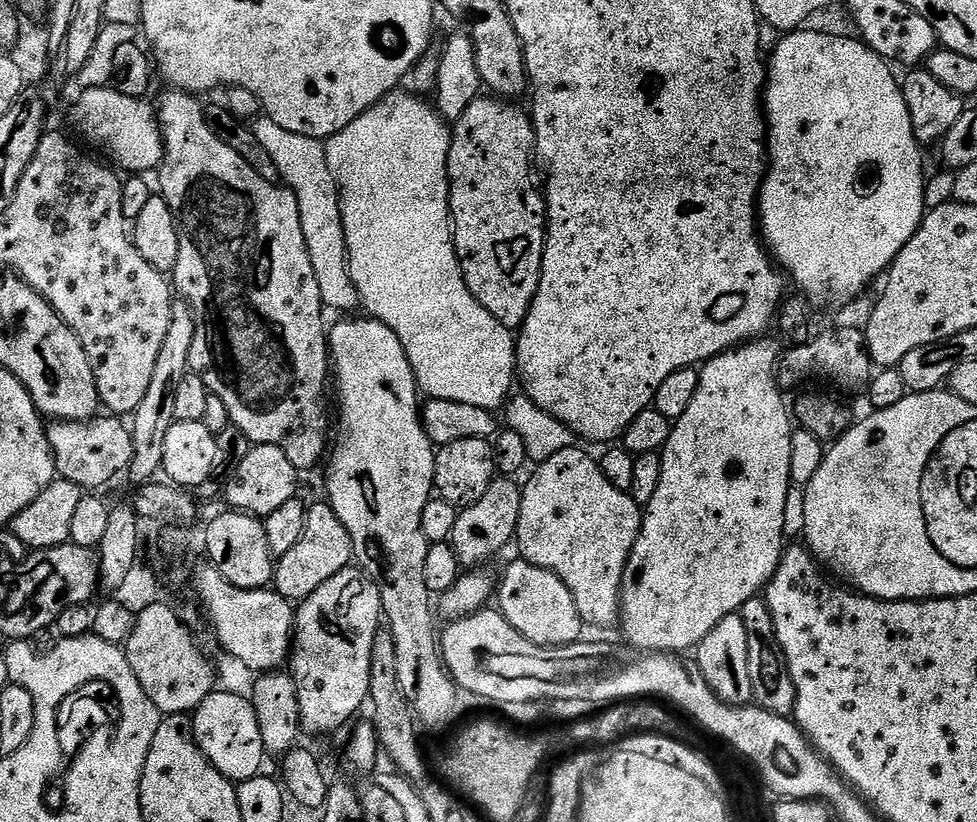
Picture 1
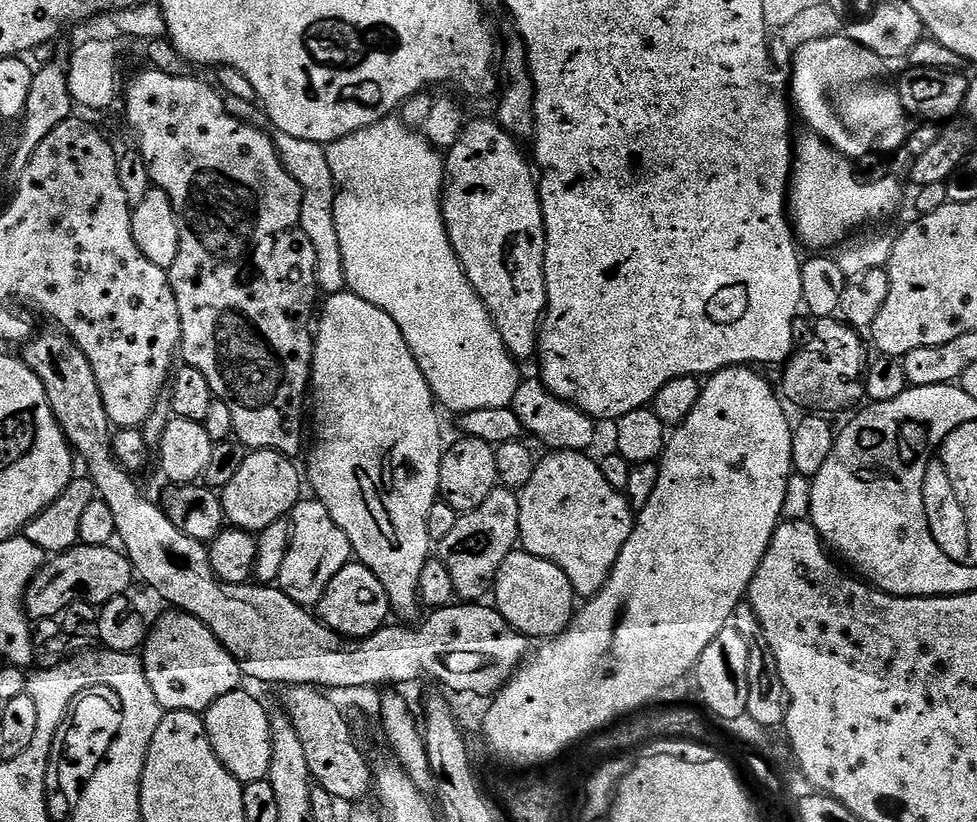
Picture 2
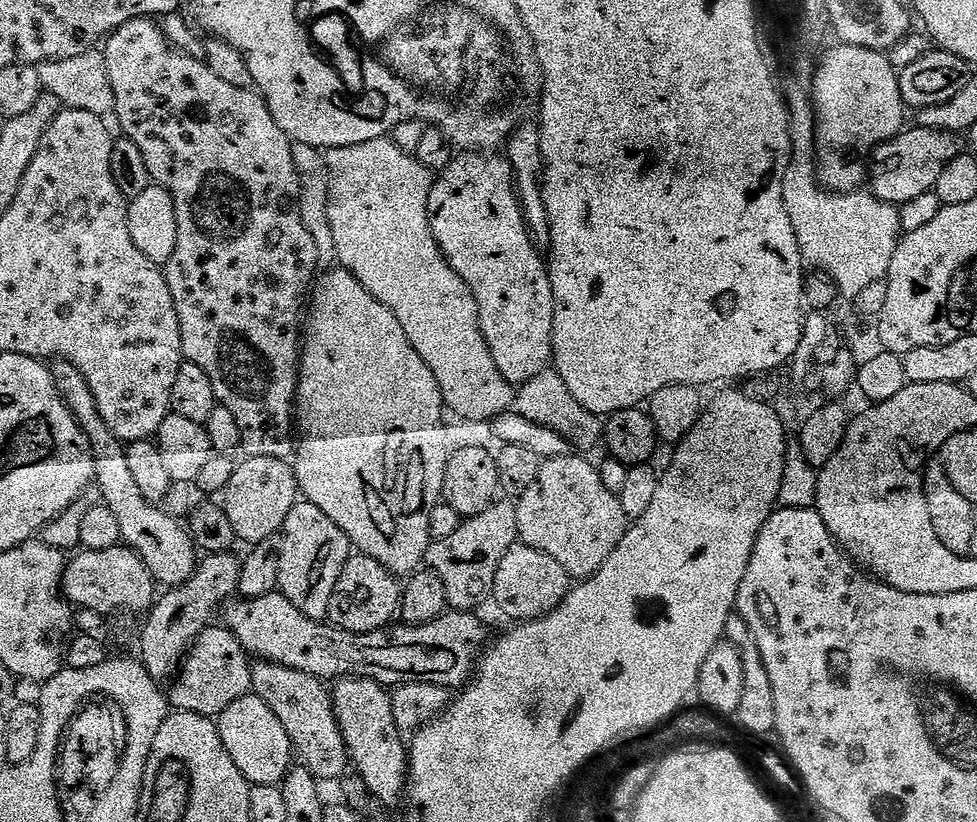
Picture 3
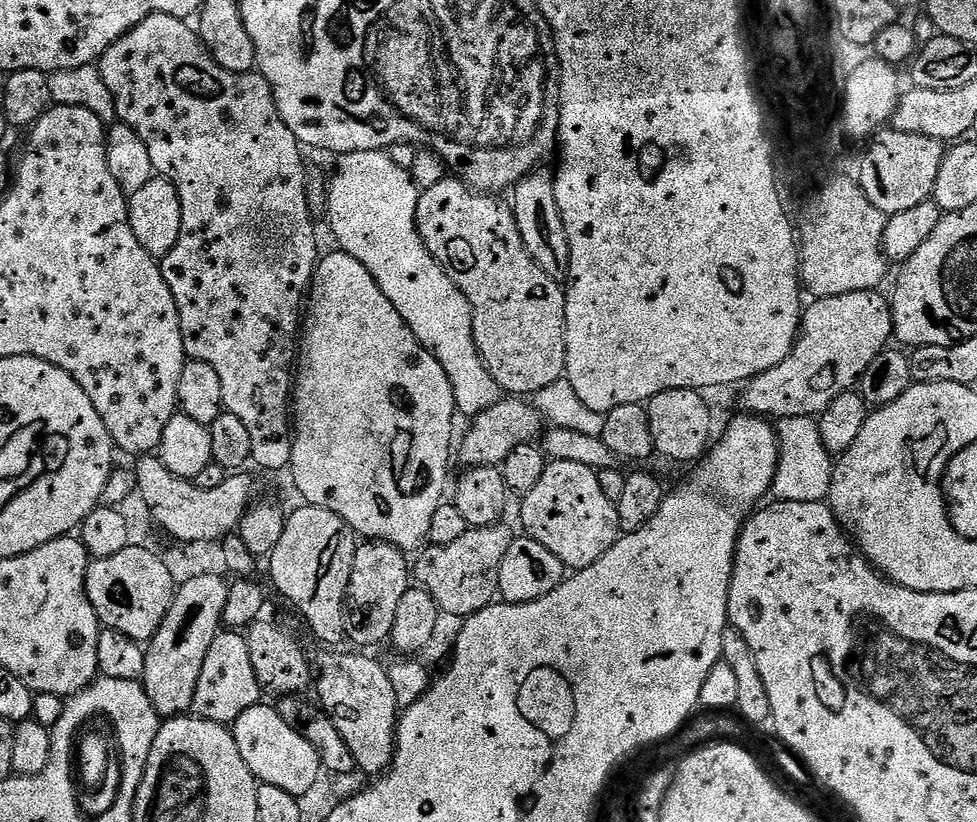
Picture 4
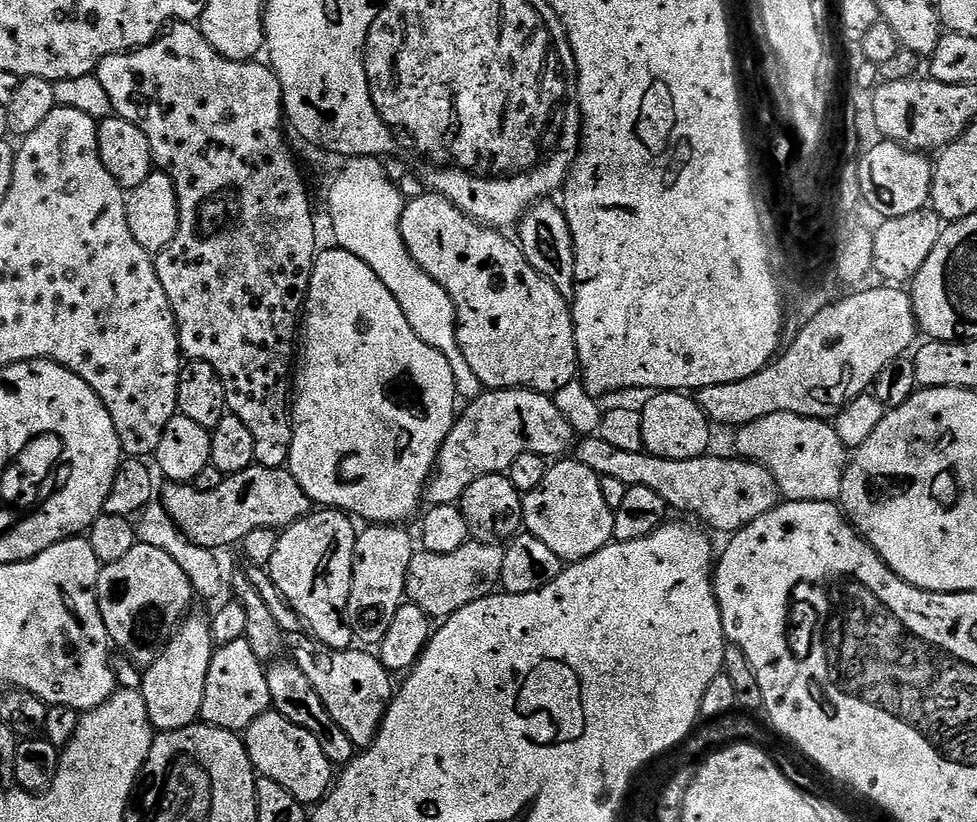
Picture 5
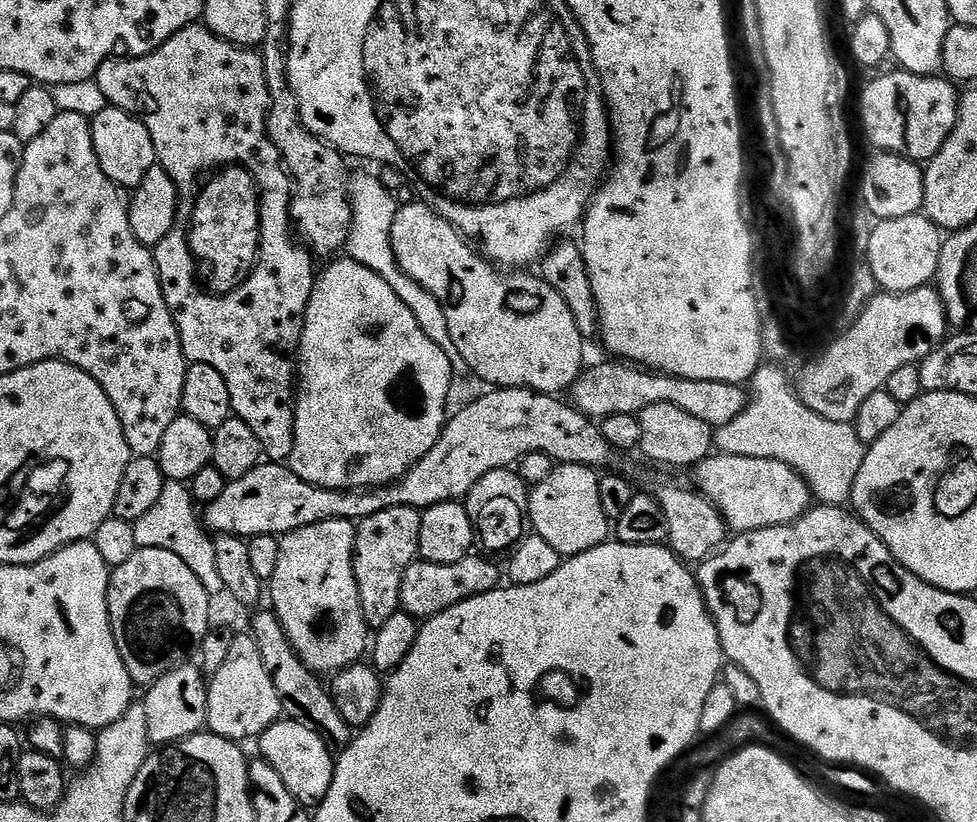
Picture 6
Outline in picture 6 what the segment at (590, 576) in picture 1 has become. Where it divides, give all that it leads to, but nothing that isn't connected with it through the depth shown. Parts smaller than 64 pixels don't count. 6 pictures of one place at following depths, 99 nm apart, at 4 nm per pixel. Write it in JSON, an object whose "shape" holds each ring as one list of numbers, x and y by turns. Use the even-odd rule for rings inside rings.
{"shape":[[556,464,550,478,546,482,535,485,528,498,527,523,535,535,542,538,549,546,554,546,562,558,586,554,586,550,594,550,600,544,610,540,610,521,606,510,602,510,602,502,598,498,598,482,600,476,597,469,578,466,577,464]]}

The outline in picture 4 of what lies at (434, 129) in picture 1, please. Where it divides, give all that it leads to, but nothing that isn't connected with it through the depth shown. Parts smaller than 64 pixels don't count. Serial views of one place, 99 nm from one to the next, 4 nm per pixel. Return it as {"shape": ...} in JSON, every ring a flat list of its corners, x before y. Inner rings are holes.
{"shape":[[387,151,345,152,337,160,336,173,328,184,326,217,340,243,339,251,358,258,370,270,414,338,438,358,450,386,454,386,457,413,471,418,490,410,502,399,502,393,476,349,470,302,438,266,416,230,421,189,412,181,411,172,394,163]]}

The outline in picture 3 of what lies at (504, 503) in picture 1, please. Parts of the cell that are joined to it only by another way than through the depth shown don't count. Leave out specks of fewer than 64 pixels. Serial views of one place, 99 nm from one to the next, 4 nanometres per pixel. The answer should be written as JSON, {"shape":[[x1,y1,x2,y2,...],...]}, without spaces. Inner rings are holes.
{"shape":[[497,502,491,504,482,514,461,519,458,530,450,538,432,540,428,545,427,567,446,586,448,608,458,612,477,611,479,604,489,603,494,590,494,574,506,550,518,543,518,514,511,503]]}

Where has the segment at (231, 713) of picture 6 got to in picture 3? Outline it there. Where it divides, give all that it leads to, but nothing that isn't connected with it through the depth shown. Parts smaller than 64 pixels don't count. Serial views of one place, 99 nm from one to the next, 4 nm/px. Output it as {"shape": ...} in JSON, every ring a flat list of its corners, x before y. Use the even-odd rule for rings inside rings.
{"shape":[[209,626,202,630,185,656,178,675,171,681,170,704,177,712,216,718,226,710,226,706,230,706,230,702,238,702,238,698,252,691,253,661,227,626,216,627]]}

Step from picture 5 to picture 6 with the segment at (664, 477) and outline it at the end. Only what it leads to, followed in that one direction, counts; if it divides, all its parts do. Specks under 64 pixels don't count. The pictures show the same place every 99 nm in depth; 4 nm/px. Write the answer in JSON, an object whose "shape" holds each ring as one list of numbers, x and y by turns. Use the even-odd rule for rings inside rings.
{"shape":[[713,454,695,465,694,487,716,507,733,533,792,524,813,503,807,482,793,468,770,458,738,458]]}

